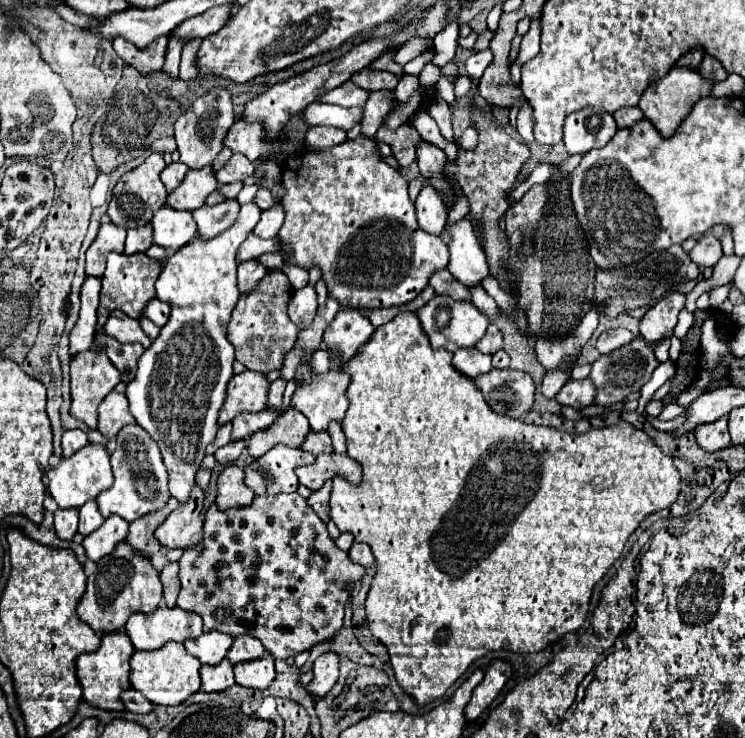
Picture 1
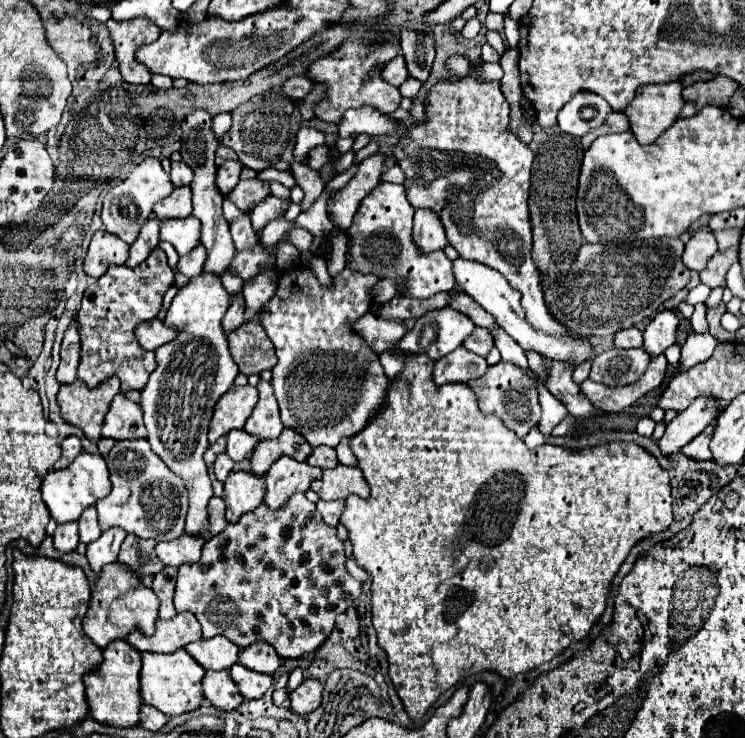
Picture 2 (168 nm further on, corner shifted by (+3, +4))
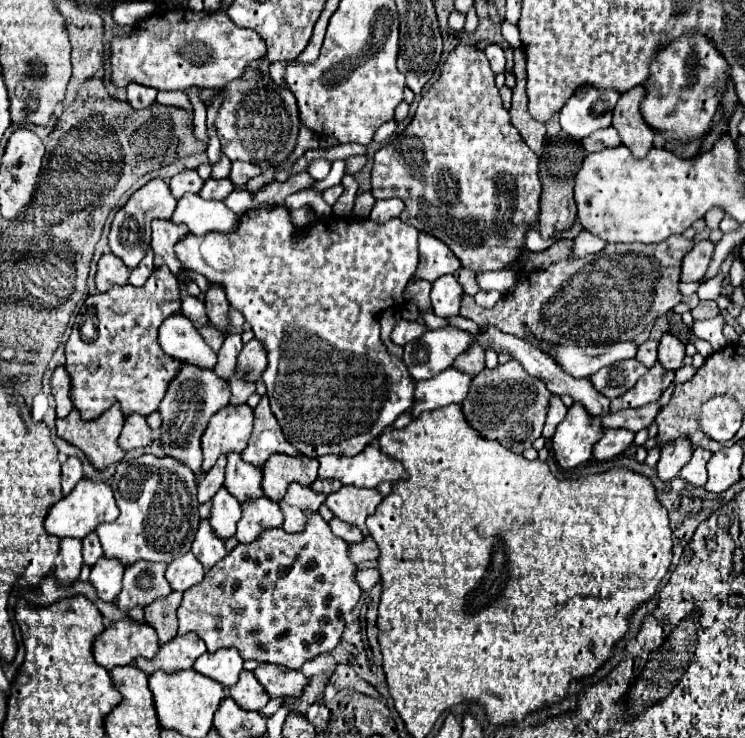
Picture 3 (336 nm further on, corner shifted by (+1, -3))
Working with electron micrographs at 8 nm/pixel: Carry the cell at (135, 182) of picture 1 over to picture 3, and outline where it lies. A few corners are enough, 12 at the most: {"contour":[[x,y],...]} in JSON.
{"contour":[[154,178],[116,212],[110,250],[136,268],[150,222],[172,218],[168,182]]}

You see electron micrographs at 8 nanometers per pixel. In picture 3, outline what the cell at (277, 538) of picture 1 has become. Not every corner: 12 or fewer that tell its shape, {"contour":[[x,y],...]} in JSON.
{"contour":[[318,512],[184,592],[178,634],[300,670],[362,590]]}

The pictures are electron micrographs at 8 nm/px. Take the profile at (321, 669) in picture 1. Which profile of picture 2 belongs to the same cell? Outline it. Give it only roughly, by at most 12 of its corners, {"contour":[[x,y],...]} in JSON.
{"contour":[[306,679],[290,693],[290,709],[300,717],[322,701],[322,685]]}

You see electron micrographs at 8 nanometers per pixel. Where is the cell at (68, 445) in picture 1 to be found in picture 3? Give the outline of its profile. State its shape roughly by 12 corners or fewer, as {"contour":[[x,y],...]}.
{"contour":[[70,456],[62,464],[62,492],[82,478],[82,462]]}

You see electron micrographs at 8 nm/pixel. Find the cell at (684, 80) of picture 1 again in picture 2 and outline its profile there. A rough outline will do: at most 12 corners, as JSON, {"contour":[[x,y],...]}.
{"contour":[[682,83],[642,85],[622,109],[650,145],[676,121]]}

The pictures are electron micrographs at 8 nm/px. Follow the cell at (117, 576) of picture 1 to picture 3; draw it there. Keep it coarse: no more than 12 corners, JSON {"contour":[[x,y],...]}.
{"contour":[[130,616],[94,640],[94,660],[106,670],[152,658],[158,636]]}

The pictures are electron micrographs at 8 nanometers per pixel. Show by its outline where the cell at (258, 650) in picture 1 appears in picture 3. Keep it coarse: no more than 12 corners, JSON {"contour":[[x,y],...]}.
{"contour":[[278,664],[254,676],[276,698],[300,696],[308,678]]}

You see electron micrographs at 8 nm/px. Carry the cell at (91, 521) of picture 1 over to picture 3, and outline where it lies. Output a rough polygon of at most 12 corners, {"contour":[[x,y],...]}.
{"contour":[[90,532],[82,542],[84,562],[94,566],[102,556],[102,544],[96,532]]}

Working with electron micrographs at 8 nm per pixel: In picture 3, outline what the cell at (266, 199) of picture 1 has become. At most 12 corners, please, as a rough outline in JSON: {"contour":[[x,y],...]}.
{"contour":[[248,210],[188,234],[304,456],[356,456],[414,404],[378,316],[404,304],[402,220]]}

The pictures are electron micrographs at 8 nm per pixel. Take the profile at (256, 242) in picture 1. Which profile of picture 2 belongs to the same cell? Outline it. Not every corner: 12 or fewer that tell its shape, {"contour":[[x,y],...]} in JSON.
{"contour":[[230,271],[222,275],[222,287],[232,293],[242,293],[242,279]]}

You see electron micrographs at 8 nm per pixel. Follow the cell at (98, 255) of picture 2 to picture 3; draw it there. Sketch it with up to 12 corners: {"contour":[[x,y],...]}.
{"contour":[[112,252],[98,260],[96,288],[106,292],[112,284],[126,284],[130,268]]}

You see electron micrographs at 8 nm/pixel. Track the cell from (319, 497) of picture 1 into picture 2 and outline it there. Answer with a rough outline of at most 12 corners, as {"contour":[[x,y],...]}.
{"contour":[[318,501],[326,525],[336,527],[344,501]]}

